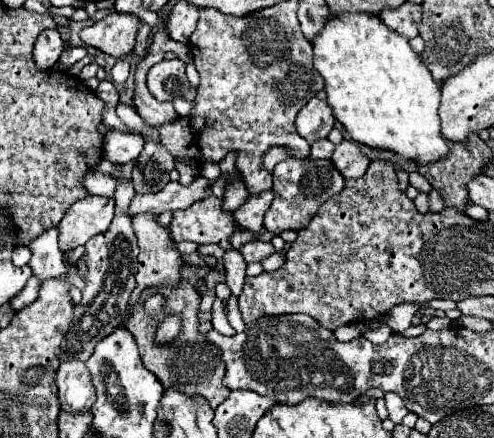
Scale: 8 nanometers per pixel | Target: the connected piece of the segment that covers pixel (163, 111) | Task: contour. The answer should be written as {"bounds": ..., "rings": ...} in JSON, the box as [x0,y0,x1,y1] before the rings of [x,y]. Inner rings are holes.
{"bounds":[134,58,180,126],"rings":[[[144,58],[140,60],[136,68],[136,94],[134,94],[134,104],[140,112],[140,116],[150,124],[150,126],[166,126],[168,122],[174,122],[180,118],[180,114],[174,110],[172,102],[158,102],[152,98],[150,90],[146,88],[146,74],[150,70],[150,60]]]}

